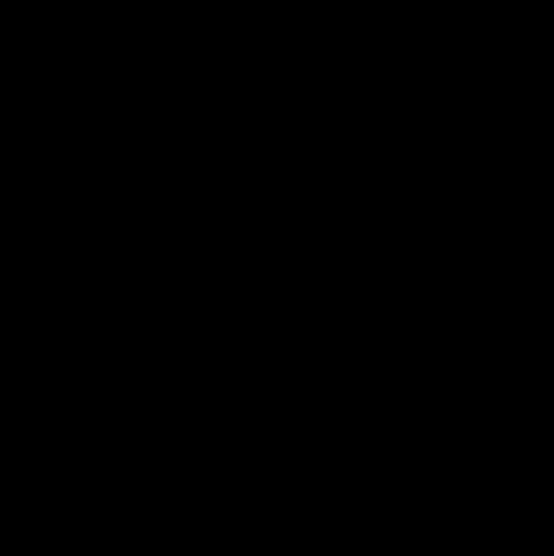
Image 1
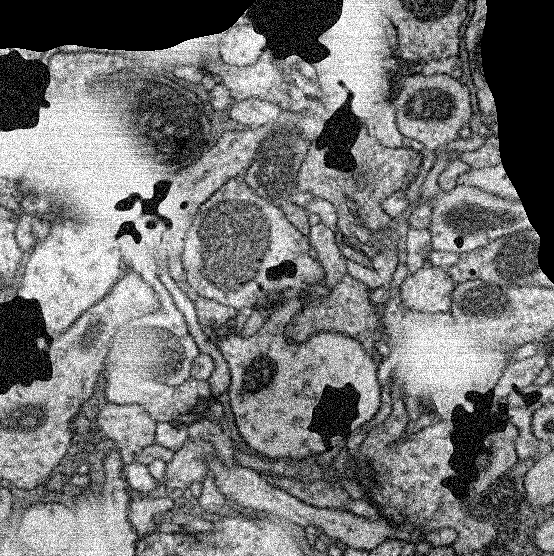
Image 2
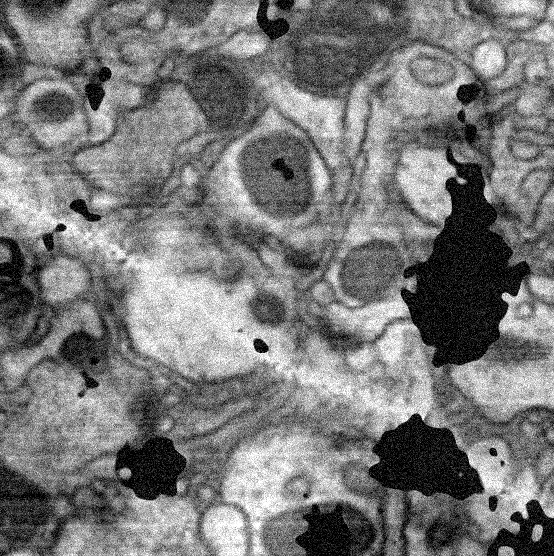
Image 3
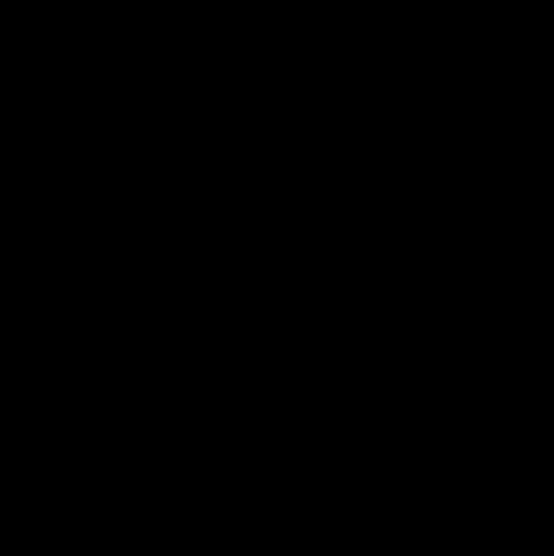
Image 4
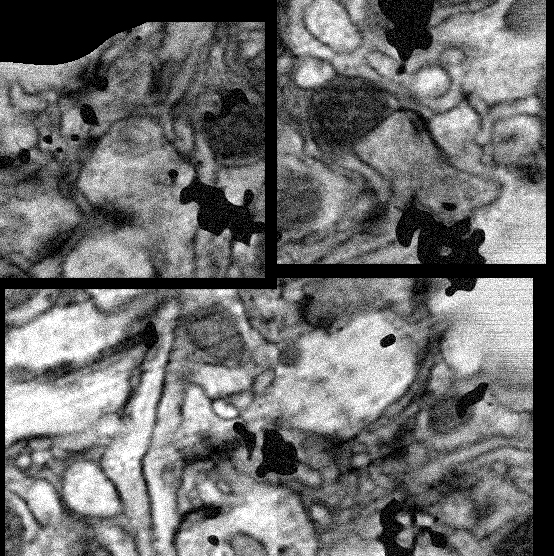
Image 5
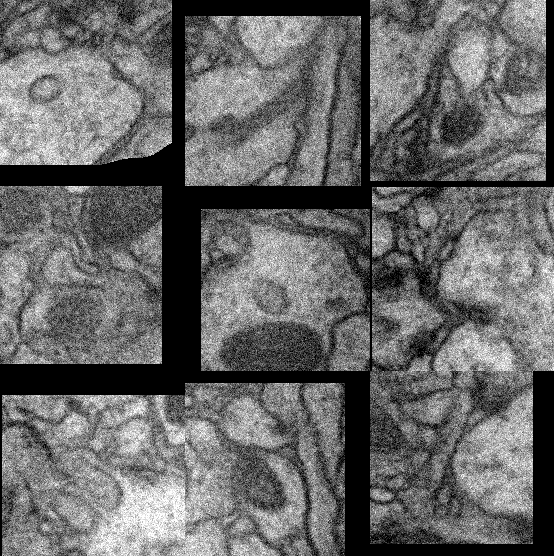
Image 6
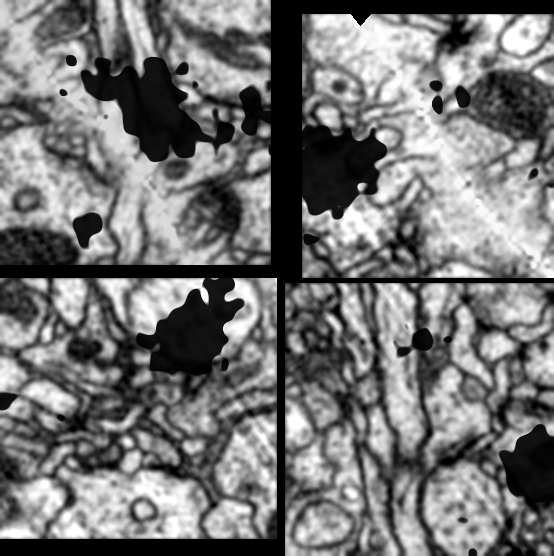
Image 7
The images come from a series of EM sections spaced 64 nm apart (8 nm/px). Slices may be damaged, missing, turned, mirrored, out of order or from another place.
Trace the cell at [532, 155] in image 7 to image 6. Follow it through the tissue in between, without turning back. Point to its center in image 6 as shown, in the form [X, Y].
[122, 260]

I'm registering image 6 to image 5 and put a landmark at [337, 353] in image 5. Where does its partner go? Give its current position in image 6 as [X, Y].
[514, 436]

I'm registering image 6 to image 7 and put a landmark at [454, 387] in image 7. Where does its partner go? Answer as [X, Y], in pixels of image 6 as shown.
[469, 250]

